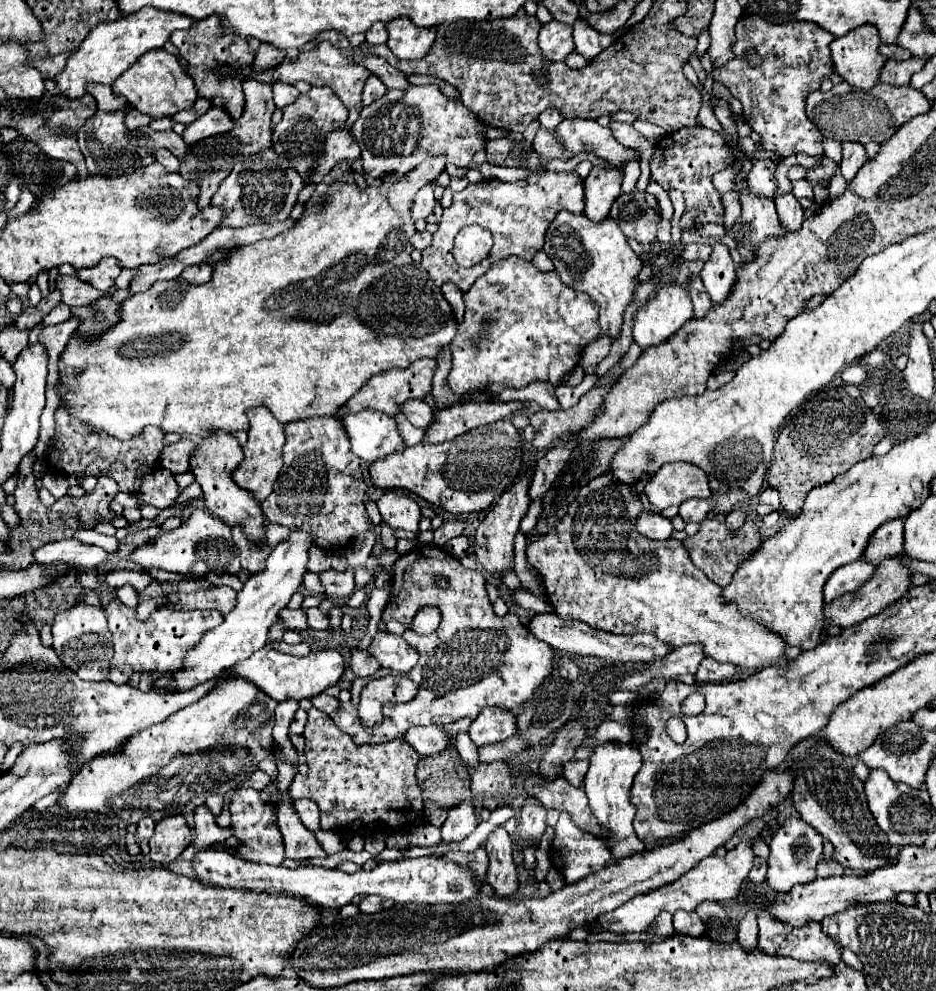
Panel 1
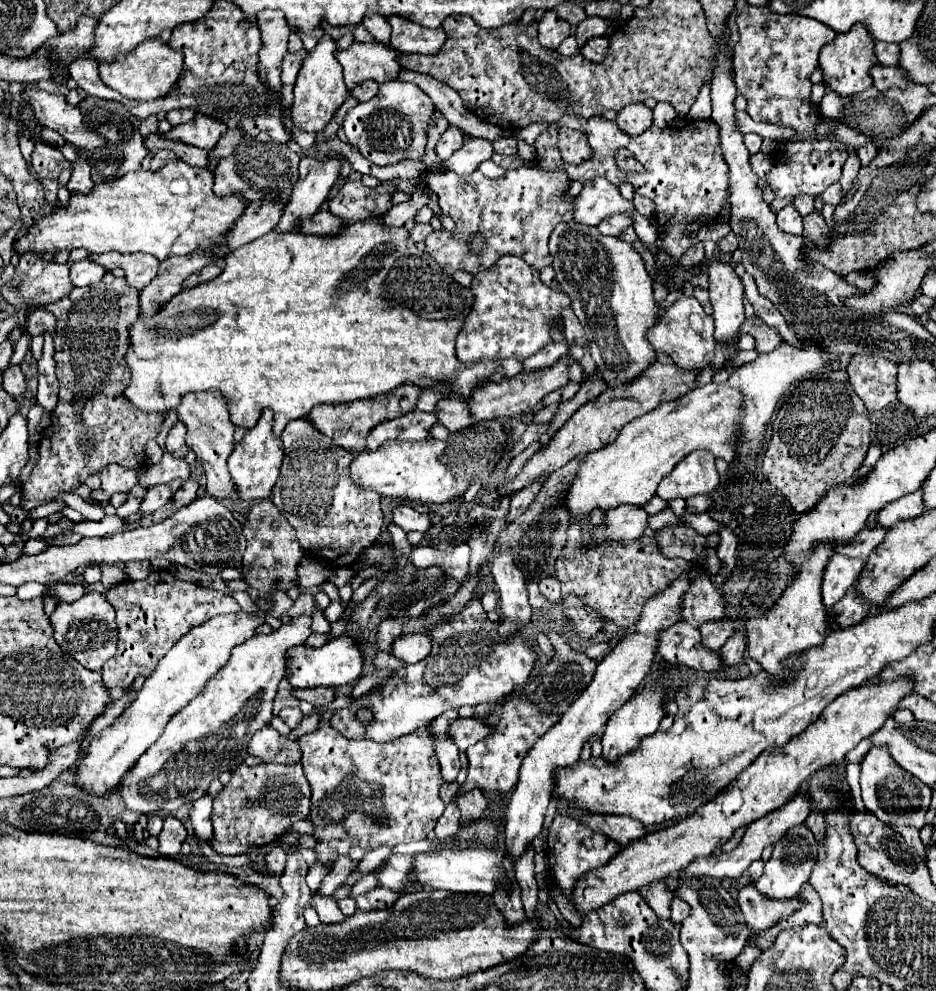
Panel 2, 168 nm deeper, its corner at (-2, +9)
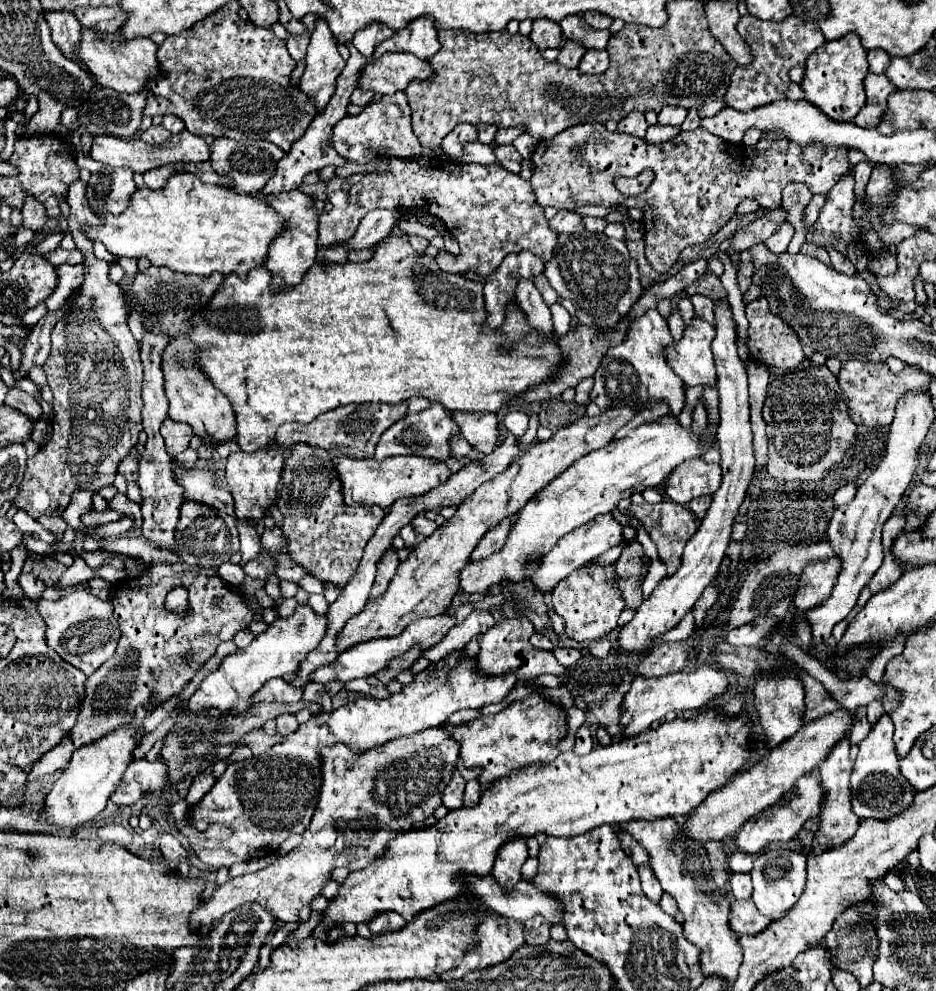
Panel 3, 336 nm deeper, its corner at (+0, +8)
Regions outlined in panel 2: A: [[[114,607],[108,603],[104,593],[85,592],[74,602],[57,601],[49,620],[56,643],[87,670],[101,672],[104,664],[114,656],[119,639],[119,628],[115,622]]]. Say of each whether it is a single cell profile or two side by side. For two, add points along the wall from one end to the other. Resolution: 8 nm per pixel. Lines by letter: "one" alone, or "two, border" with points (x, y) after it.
A: one

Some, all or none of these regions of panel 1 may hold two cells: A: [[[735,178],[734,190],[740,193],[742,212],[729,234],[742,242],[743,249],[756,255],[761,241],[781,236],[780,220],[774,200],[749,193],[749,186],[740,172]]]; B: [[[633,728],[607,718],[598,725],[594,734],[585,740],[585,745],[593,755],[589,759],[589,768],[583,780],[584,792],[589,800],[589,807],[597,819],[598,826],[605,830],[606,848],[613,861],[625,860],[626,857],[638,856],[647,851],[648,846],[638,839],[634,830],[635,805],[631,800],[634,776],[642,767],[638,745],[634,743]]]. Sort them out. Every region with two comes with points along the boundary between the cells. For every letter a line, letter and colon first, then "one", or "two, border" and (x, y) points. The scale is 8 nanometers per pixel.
A: one
B: two, border (633, 743), (607, 741), (600, 744), (594, 751)

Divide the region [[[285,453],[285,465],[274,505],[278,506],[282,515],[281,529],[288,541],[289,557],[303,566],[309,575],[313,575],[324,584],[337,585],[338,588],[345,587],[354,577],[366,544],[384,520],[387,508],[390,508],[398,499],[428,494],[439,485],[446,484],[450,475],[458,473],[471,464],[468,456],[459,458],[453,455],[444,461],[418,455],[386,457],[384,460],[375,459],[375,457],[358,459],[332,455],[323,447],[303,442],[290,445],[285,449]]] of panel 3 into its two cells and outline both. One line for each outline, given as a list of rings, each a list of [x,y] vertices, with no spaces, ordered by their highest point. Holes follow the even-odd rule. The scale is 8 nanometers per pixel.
[[[301,442],[290,445],[285,453],[274,505],[282,515],[281,529],[288,541],[289,557],[324,584],[343,588],[354,577],[366,544],[386,511],[378,505],[346,505],[342,481],[329,450]]]
[[[333,455],[333,462],[342,481],[342,493],[346,505],[378,505],[385,511],[398,499],[428,494],[439,485],[446,484],[450,475],[458,473],[471,464],[468,456],[459,458],[453,455],[444,461],[418,455],[386,457],[384,460],[375,457],[358,459]]]

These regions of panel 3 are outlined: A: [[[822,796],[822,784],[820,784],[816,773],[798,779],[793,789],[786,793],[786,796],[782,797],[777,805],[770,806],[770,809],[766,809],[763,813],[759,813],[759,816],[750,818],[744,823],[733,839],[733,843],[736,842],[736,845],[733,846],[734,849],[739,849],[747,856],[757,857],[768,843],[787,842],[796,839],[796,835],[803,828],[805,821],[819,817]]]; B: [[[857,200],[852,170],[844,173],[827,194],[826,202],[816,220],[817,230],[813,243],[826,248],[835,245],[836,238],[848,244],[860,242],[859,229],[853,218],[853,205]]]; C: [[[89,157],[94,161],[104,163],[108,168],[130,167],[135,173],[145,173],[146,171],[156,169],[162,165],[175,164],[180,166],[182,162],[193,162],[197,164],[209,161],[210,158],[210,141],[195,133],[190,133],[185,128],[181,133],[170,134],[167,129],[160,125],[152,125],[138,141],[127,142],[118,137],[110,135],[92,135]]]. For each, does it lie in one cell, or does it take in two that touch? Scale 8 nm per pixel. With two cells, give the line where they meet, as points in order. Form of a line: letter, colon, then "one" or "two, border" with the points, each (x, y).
A: one
B: one
C: two, border (171, 134), (162, 144), (156, 145), (139, 139)

